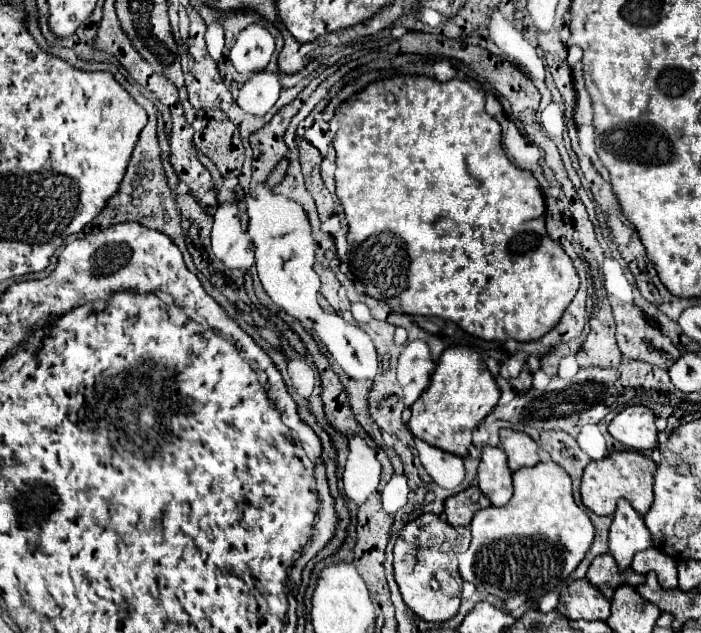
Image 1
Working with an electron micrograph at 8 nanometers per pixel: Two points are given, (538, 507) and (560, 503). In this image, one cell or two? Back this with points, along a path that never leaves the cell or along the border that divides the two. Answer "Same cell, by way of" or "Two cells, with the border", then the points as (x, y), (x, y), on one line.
Same cell, by way of (550, 510)

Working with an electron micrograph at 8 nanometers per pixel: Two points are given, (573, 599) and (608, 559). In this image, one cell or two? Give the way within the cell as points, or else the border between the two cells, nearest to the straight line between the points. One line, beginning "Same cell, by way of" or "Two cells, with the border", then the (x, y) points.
Two cells, with the border (586, 577), (596, 588), (600, 589), (600, 592), (602, 592), (602, 594), (604, 594), (604, 596), (609, 601), (611, 601)

